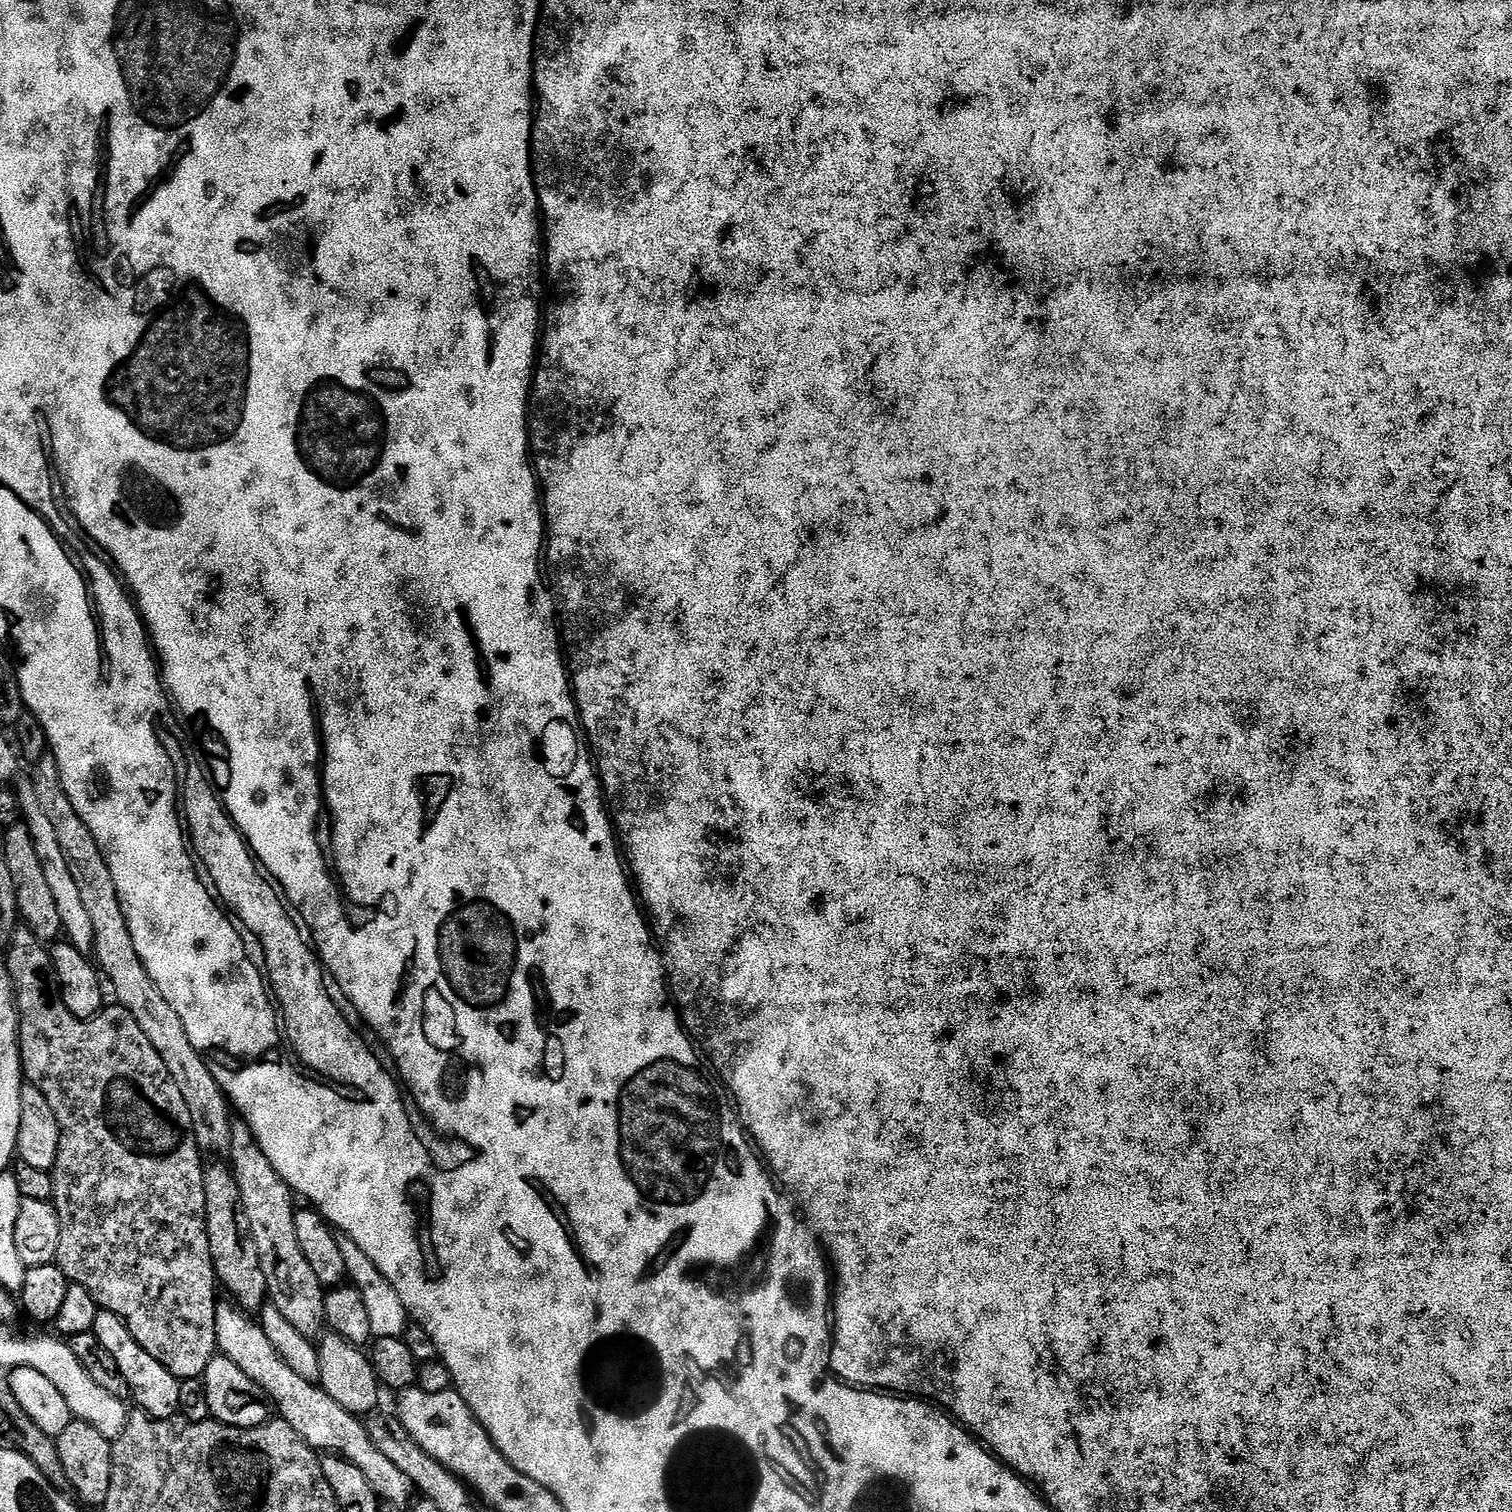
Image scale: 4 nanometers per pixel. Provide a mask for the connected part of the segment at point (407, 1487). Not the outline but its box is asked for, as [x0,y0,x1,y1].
[216,1303,414,1509]

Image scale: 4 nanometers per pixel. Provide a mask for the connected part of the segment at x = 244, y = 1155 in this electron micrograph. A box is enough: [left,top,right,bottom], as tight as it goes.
[230,1119,326,1338]

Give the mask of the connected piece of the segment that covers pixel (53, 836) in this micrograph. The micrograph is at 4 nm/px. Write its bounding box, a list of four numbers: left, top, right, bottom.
[14,778,94,954]

